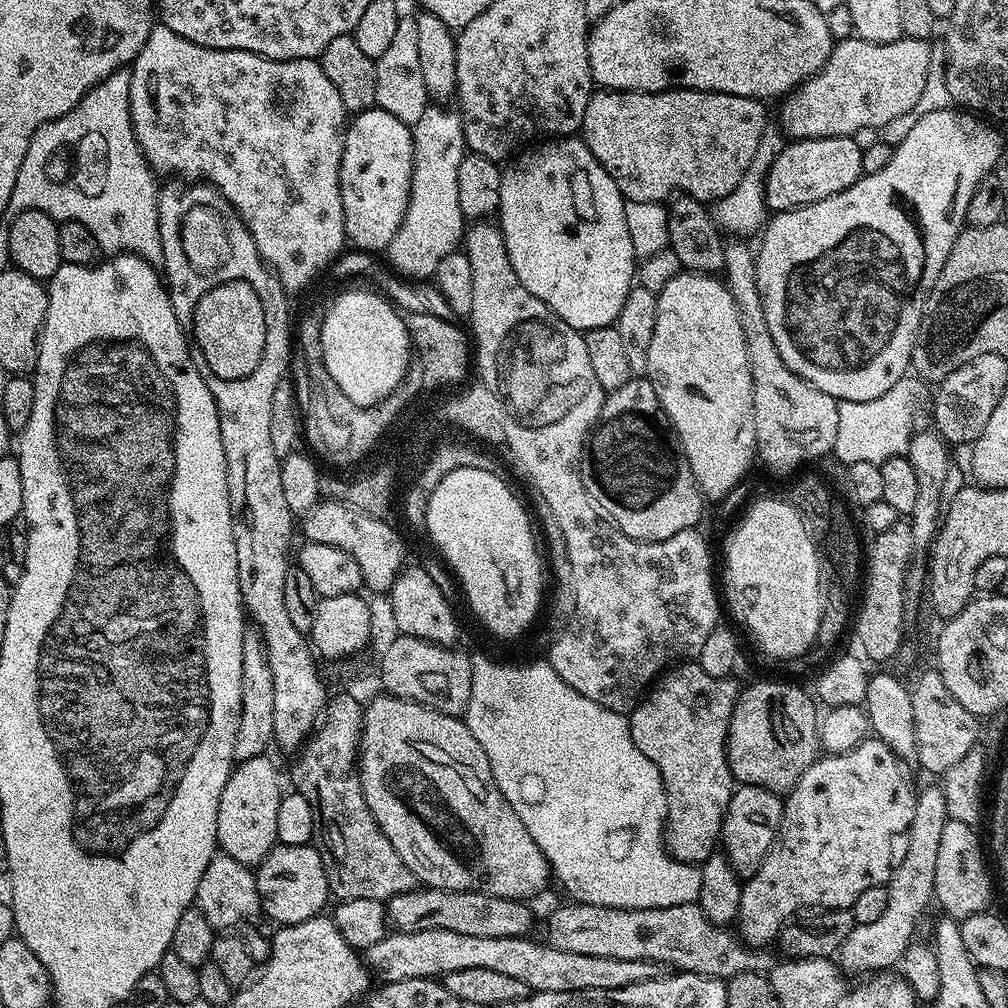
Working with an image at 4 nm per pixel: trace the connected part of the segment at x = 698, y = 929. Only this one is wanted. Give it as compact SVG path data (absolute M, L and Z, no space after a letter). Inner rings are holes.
M567 902L556 908L548 916L548 936L546 943L551 948L570 950L570 954L594 954L594 958L622 958L623 960L649 960L652 964L667 966L677 973L689 972L699 976L709 976L727 982L739 972L763 972L768 974L778 963L777 957L768 953L764 946L744 943L735 931L715 924L703 913L698 903L679 904L634 910L633 908L607 908L601 904Z

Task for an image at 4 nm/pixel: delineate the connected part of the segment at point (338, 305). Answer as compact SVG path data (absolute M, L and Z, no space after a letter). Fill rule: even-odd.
M357 290L342 293L323 315L322 354L324 355L324 365L330 377L334 378L334 382L342 388L343 394L350 398L350 402L363 408L379 404L404 381L410 357L413 355L412 342L404 325L403 315L378 293Z

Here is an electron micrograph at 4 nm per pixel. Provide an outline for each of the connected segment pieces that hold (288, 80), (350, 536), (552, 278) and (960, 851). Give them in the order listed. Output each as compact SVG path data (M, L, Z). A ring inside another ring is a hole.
M153 26L150 30L150 38L146 38L146 46L142 46L142 50L132 61L130 71L132 73L130 118L138 146L153 173L181 172L185 176L183 177L185 181L203 182L218 189L236 207L236 213L240 215L258 246L258 254L276 275L285 292L289 294L300 292L303 288L310 287L323 272L327 273L333 261L346 248L342 194L340 193L340 163L344 149L346 113L342 106L342 98L338 98L338 90L334 90L330 78L326 78L319 62L316 60L271 60L246 50L207 48L174 34L174 30L163 26Z
M321 499L309 512L303 513L304 537L307 543L322 542L346 550L362 570L363 587L372 592L391 593L401 568L400 542L383 523L353 516L347 506L338 506L331 499Z
M548 138L540 143L521 151L507 165L509 168L505 167L500 173L502 194L500 195L498 223L500 232L504 235L506 254L510 254L510 266L514 266L514 274L518 274L518 282L522 282L522 286L526 286L526 290L530 290L530 294L534 294L534 298L541 300L550 311L558 314L558 318L562 318L562 322L573 325L580 330L615 325L618 314L622 310L622 302L626 302L626 294L634 287L634 281L638 276L638 257L634 243L631 242L630 229L626 222L626 212L623 209L625 198L618 190L614 178L610 178L610 174L601 166L598 158L594 158L594 154L590 154L590 150L584 145L583 139Z
M948 819L945 828L942 829L942 838L938 845L938 863L934 869L932 894L935 903L937 905L940 903L939 911L957 922L979 912L989 911L991 905L988 903L992 900L994 876L990 871L989 861L986 859L986 848L982 843L981 833L979 836L976 831L973 825Z

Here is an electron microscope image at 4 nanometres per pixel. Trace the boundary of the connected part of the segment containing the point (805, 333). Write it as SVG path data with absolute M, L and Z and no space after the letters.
M956 106L934 110L934 114L926 114L926 118L915 124L914 130L902 138L899 146L893 147L890 162L886 162L886 167L878 170L878 174L861 175L854 186L813 204L777 212L764 224L764 237L760 240L760 248L758 244L755 249L758 290L764 299L762 310L766 314L766 326L770 326L774 346L778 346L782 362L790 364L794 374L814 382L818 390L830 394L838 402L846 399L850 402L870 402L886 393L896 380L906 375L906 366L912 362L912 347L916 341L916 332L920 329L924 302L950 254L950 246L954 246L960 229L965 227L966 206L970 206L970 198L978 182L982 182L982 178L993 171L1000 160L1000 136L991 127L995 128L987 119Z

